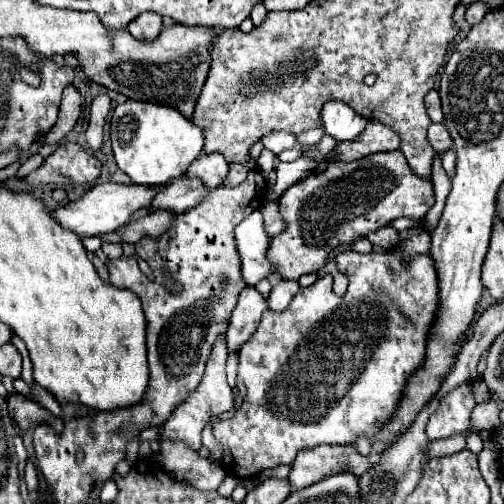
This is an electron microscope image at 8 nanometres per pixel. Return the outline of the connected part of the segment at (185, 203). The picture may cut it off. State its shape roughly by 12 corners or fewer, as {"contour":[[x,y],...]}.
{"contour":[[182,175],[156,193],[150,211],[184,213],[206,197],[200,179]]}

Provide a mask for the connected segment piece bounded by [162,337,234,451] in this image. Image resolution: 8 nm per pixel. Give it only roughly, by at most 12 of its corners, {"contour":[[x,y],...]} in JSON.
{"contour":[[226,339],[214,343],[198,389],[174,409],[162,437],[198,451],[204,425],[234,407]]}

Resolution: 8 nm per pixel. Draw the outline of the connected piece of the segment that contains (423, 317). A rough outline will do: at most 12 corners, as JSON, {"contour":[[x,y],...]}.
{"contour":[[348,251],[242,345],[228,475],[374,439],[424,363],[430,255]]}

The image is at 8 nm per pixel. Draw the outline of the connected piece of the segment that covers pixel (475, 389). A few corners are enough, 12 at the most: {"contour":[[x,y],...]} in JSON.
{"contour":[[481,380],[472,382],[476,403],[484,403],[492,394]]}

